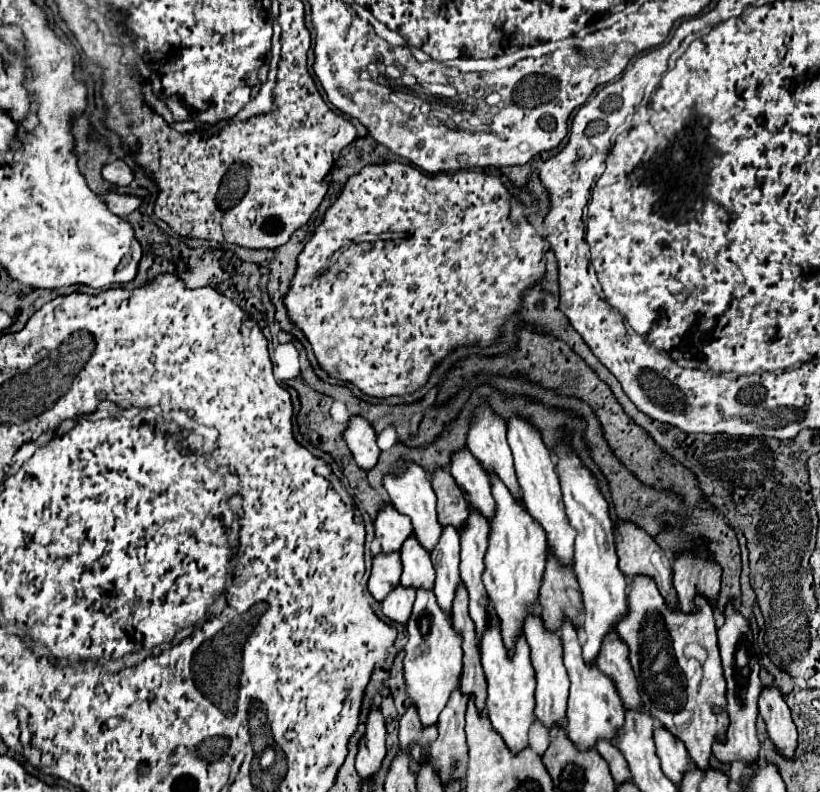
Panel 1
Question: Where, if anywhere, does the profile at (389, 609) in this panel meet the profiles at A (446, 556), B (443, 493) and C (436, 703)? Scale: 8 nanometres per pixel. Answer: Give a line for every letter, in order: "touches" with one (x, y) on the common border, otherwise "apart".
A: apart
B: apart
C: touches (412, 608)

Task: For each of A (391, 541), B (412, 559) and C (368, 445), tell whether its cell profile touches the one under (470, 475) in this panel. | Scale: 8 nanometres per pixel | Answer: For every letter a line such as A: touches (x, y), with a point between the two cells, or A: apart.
A: apart
B: apart
C: apart

